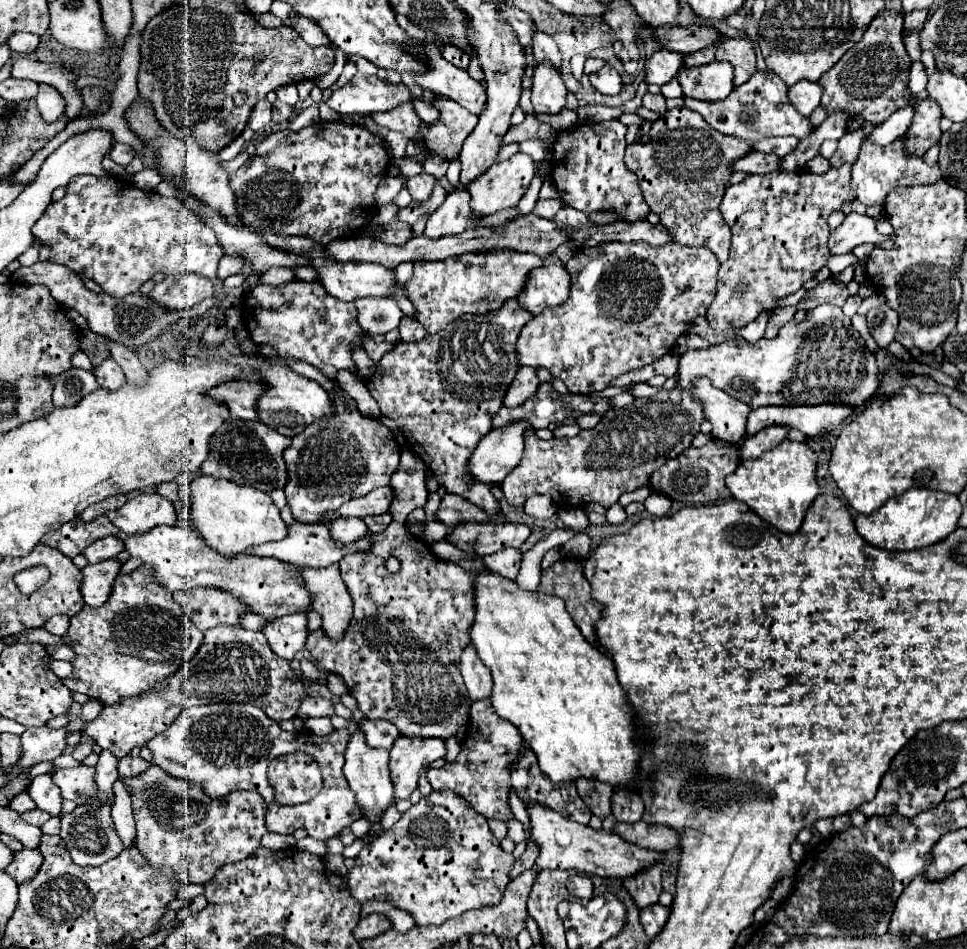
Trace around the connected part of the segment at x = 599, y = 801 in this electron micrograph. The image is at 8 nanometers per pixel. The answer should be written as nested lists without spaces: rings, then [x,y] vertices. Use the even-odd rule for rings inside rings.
[[[576,780],[576,788],[584,804],[596,814],[598,818],[604,818],[610,814],[610,802],[612,802],[612,784],[602,784],[600,780]]]

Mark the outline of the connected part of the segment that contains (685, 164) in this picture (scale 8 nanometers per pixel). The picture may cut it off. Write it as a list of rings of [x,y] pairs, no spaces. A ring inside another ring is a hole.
[[[684,106],[668,110],[658,122],[652,124],[648,134],[650,134],[650,142],[630,144],[626,148],[626,158],[624,158],[626,166],[638,176],[638,184],[642,188],[642,196],[646,204],[650,206],[652,212],[660,216],[660,222],[672,232],[674,242],[688,244],[688,246],[706,246],[718,256],[720,262],[726,262],[728,250],[730,250],[730,228],[724,222],[722,214],[718,212],[718,206],[724,196],[724,184],[728,182],[728,176],[730,176],[728,164],[734,158],[744,156],[752,148],[744,140],[716,132],[704,122],[704,118],[698,112],[692,112]],[[652,168],[662,168],[662,174],[652,178]]]

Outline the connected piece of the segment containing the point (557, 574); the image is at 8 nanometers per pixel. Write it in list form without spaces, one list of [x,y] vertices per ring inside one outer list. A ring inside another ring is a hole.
[[[558,560],[552,564],[550,572],[542,572],[542,580],[538,586],[538,592],[554,594],[566,602],[566,610],[570,612],[574,624],[580,628],[584,638],[594,644],[596,648],[602,648],[596,638],[594,620],[602,616],[604,606],[596,600],[592,600],[592,586],[586,582],[586,576],[582,572],[580,562],[576,560]],[[566,564],[572,566],[572,570],[566,570]]]

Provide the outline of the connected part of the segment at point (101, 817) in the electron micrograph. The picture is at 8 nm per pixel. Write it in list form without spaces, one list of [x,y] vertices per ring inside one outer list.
[[[102,802],[100,806],[76,806],[70,814],[62,816],[60,836],[70,852],[74,864],[78,866],[100,866],[112,858],[116,858],[124,846],[114,830],[114,822],[110,818],[110,804]]]

